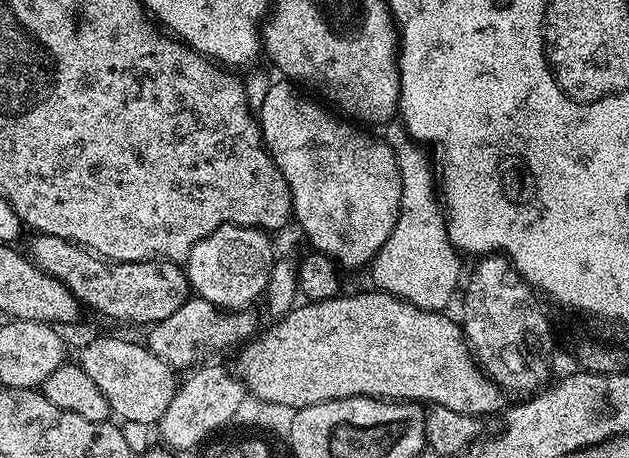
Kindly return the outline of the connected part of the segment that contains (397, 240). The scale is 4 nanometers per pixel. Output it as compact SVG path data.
M403 131L390 137L390 144L402 179L402 203L400 217L394 223L394 231L390 231L390 239L382 243L371 263L372 281L376 284L373 286L381 293L400 297L419 309L444 311L456 288L461 288L462 257L448 237L446 218L434 188L434 165L429 154Z

